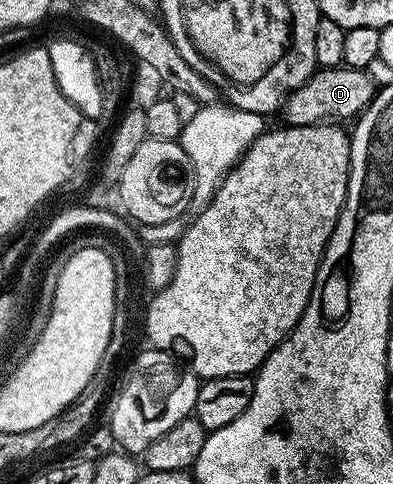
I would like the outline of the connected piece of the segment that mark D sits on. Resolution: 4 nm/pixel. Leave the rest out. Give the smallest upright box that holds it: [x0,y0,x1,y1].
[280,67,376,127]

